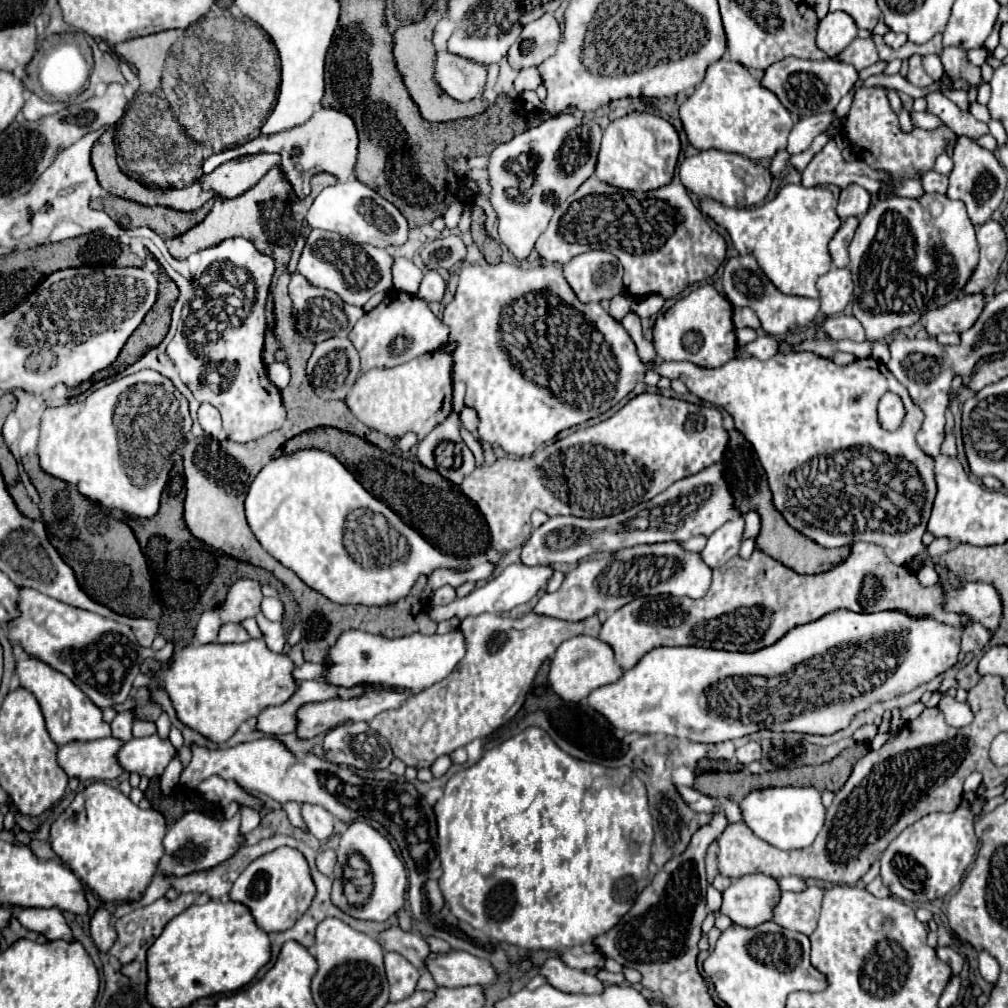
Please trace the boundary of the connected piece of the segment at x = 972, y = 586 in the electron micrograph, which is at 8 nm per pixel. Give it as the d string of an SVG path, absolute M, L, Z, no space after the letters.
M965 582L963 590L955 590L949 584L941 584L945 590L945 608L953 612L967 612L975 622L995 630L1003 616L1003 600L995 586L987 582Z

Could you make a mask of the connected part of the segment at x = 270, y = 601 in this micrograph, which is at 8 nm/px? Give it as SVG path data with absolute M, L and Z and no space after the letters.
M263 598L261 602L261 612L269 620L281 620L283 618L283 604L279 598Z

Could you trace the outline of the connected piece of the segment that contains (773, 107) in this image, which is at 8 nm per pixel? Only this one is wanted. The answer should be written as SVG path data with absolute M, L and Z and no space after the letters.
M721 58L707 68L701 88L687 98L679 110L683 128L689 142L697 150L723 150L743 154L751 160L773 158L777 152L787 148L787 136L793 128L789 110L779 98L761 88L759 82L739 64Z

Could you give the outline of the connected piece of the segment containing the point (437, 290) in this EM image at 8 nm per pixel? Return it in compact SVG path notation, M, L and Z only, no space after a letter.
M429 270L421 282L417 296L423 298L425 302L435 302L443 298L443 292L445 292L445 280L437 270Z

